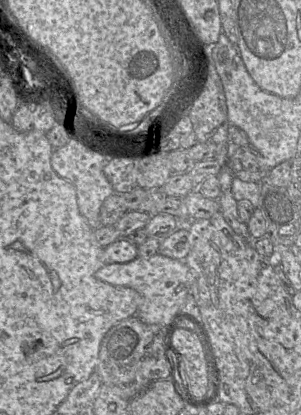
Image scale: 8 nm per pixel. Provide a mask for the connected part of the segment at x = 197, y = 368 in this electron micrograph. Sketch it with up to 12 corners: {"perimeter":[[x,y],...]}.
{"perimeter":[[170,329],[167,341],[187,393],[202,398],[209,383],[198,338]]}

